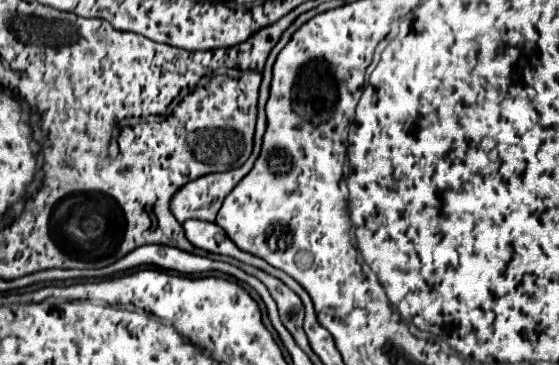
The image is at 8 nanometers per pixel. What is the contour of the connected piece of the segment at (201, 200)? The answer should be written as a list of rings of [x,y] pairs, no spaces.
[[[244,168],[228,170],[228,172],[214,172],[200,176],[188,184],[184,184],[170,202],[170,210],[174,218],[182,224],[190,218],[214,222],[216,214],[222,206],[226,194],[238,184],[244,176]]]

